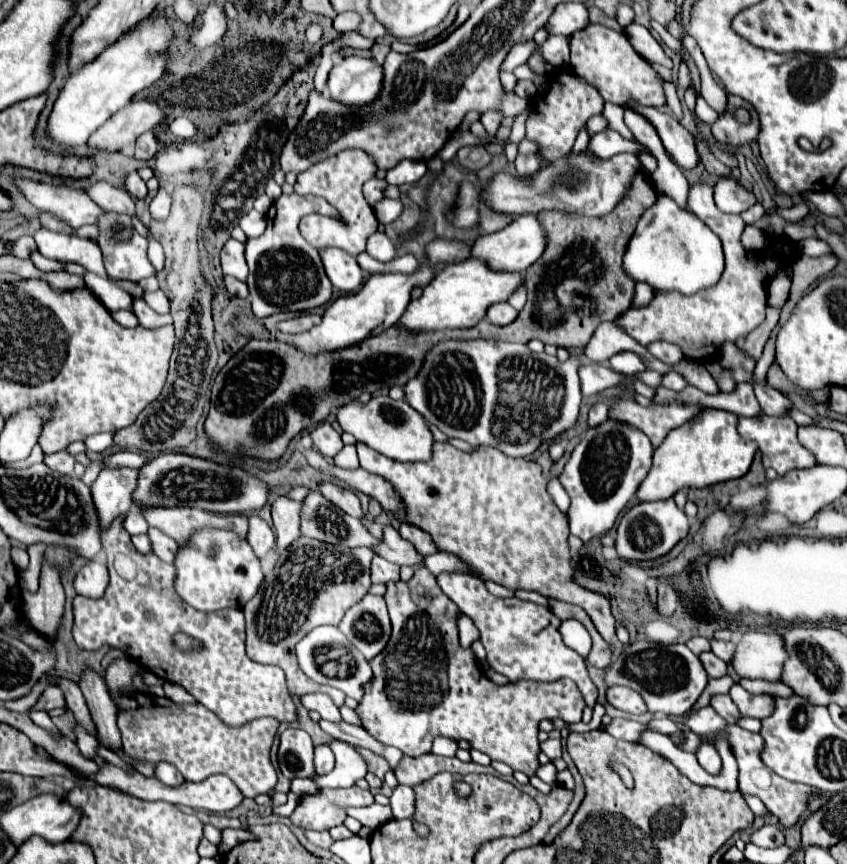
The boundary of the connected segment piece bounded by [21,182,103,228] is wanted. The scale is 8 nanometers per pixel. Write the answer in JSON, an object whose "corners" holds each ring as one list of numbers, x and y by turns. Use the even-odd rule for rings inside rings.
{"corners":[[21,182,21,188,33,206,65,220,73,228,95,224,103,216,103,210,81,190,71,190,67,186,55,188,37,182]]}

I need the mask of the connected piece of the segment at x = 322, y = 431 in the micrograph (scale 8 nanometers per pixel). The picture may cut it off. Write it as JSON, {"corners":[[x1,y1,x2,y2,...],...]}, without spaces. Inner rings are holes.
{"corners":[[321,422,311,430,311,438,315,448,323,454,323,456,335,456,341,448,341,434,329,424,329,422]]}

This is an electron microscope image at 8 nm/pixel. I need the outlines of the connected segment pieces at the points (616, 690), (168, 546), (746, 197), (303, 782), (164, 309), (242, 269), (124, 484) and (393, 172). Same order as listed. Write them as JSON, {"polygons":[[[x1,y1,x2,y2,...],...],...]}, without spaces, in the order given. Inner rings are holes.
{"polygons":[[[611,686,607,690,607,702,613,704,617,710,623,710,629,714,647,712,647,704,643,702,643,696,627,686]],[[149,528,149,538,151,538,151,544,153,544,153,552,167,564,173,564,175,562,175,554,179,550,179,544,173,540,173,538,167,538,161,530,155,530,155,528]],[[721,178,715,186,715,204,727,214,741,214,755,202,755,196,745,190,735,178]],[[295,778,295,780,291,780,291,792,295,792,297,796,305,796,305,794,319,792,319,788,315,786,315,782,311,778]],[[157,290,157,292,145,292,143,298,147,300,147,304,155,312,159,312,159,314,167,314,169,312,169,300,167,300,167,296,161,290]],[[229,238,221,250,221,266,223,274,231,274,239,280,247,278,247,262,245,262,245,244]],[[115,468,101,470,97,480,91,484,91,496,99,520,101,532,111,526,119,516,131,510,131,490,135,490,137,470]],[[403,160,403,162,399,162,395,168,391,168,385,178,387,178,389,184,403,186,403,184,415,184,425,172,427,172,427,164,425,164,425,162]]]}

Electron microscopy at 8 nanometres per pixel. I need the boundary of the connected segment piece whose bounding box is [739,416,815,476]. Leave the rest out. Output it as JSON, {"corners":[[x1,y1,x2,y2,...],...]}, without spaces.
{"corners":[[739,416,739,434,749,438,749,440,755,440,759,444,759,450,763,452,763,466,765,468,775,468,779,476,783,476,785,472,795,470,795,468,815,466,813,454,799,444,797,424,789,416,783,416,783,418,767,418,767,416,745,418,745,416]]}

